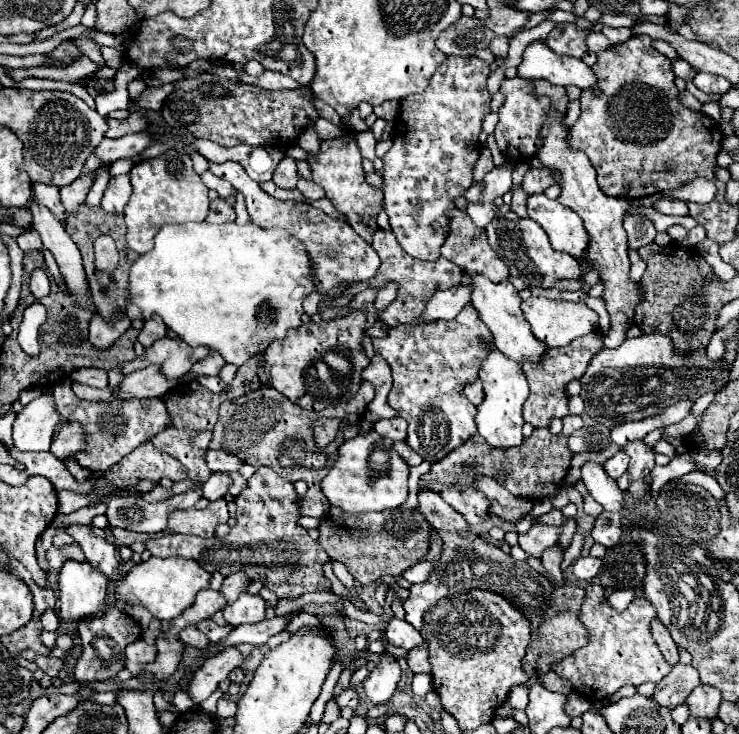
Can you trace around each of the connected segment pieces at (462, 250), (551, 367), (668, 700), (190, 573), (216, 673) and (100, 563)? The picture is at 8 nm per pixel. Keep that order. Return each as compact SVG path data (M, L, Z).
M452 209L448 211L448 235L446 235L446 241L442 243L442 257L456 263L462 271L470 273L470 275L484 275L488 277L492 283L500 283L504 279L508 279L508 267L498 259L498 255L492 251L492 247L488 245L488 239L486 239L486 233L482 227L478 225L470 225L470 217L466 213L462 213L460 209Z
M598 331L588 333L586 337L580 337L576 341L572 341L566 347L556 347L556 349L548 349L548 353L544 355L542 361L542 369L536 371L536 367L532 367L530 363L522 363L522 369L526 373L526 379L530 383L530 399L524 403L524 419L528 423L532 423L534 427L550 427L550 421L554 417L562 419L564 415L570 415L568 411L568 393L566 393L566 385L572 379L580 379L588 367L588 363L592 361L592 357L604 347L602 335Z
M678 663L660 683L656 683L654 695L650 699L666 709L674 709L682 705L686 697L692 693L692 689L698 685L700 685L700 679L696 675L696 669L690 665Z
M150 557L148 561L140 563L132 573L128 573L120 583L118 591L122 595L124 603L136 603L146 607L154 617L162 621L172 621L178 617L184 609L188 609L194 603L194 597L200 589L210 587L210 573L200 567L194 559L184 557Z
M228 647L228 649L220 651L218 655L206 659L198 667L198 671L194 671L194 677L192 677L190 685L186 687L188 697L196 705L200 705L206 697L210 697L212 691L218 689L218 683L224 681L228 677L228 673L232 669L240 667L242 663L244 663L244 657L236 649L232 649L232 647Z
M80 523L70 525L66 529L66 533L70 537L74 537L74 541L82 547L88 563L92 563L100 571L104 571L104 575L108 579L112 579L116 575L116 571L120 567L120 557L118 557L116 547L108 539L102 539L102 537L94 535L90 525L80 525Z

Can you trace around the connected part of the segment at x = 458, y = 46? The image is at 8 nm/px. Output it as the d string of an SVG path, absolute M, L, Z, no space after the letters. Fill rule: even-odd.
M462 15L436 39L436 47L444 55L474 55L478 49L488 47L492 37L494 33L480 19Z

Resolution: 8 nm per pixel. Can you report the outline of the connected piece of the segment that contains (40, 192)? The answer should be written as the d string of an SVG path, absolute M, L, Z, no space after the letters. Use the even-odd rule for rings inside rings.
M34 183L34 193L36 193L36 201L40 201L42 205L46 205L54 217L64 223L64 207L62 207L62 201L60 201L60 189L58 187L52 187L52 185L40 185L40 183Z

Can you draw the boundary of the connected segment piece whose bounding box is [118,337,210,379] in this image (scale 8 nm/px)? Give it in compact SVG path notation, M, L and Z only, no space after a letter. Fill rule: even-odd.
M164 337L160 341L156 341L150 349L146 349L146 357L144 359L134 359L132 363L126 363L124 367L118 367L124 373L132 373L136 369L148 367L150 363L160 365L164 375L168 375L168 379L178 379L182 375L186 375L192 365L200 359L204 359L210 353L208 347L190 347L188 343L184 343L178 337Z

